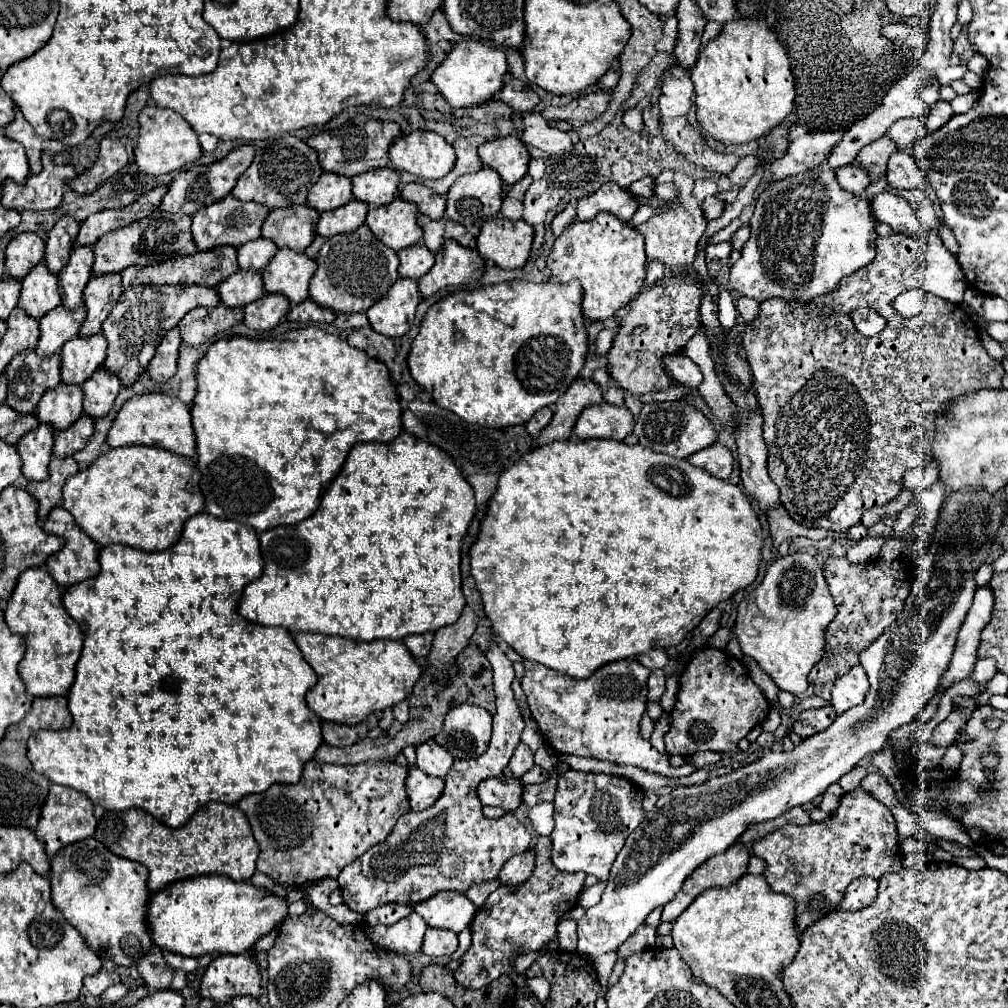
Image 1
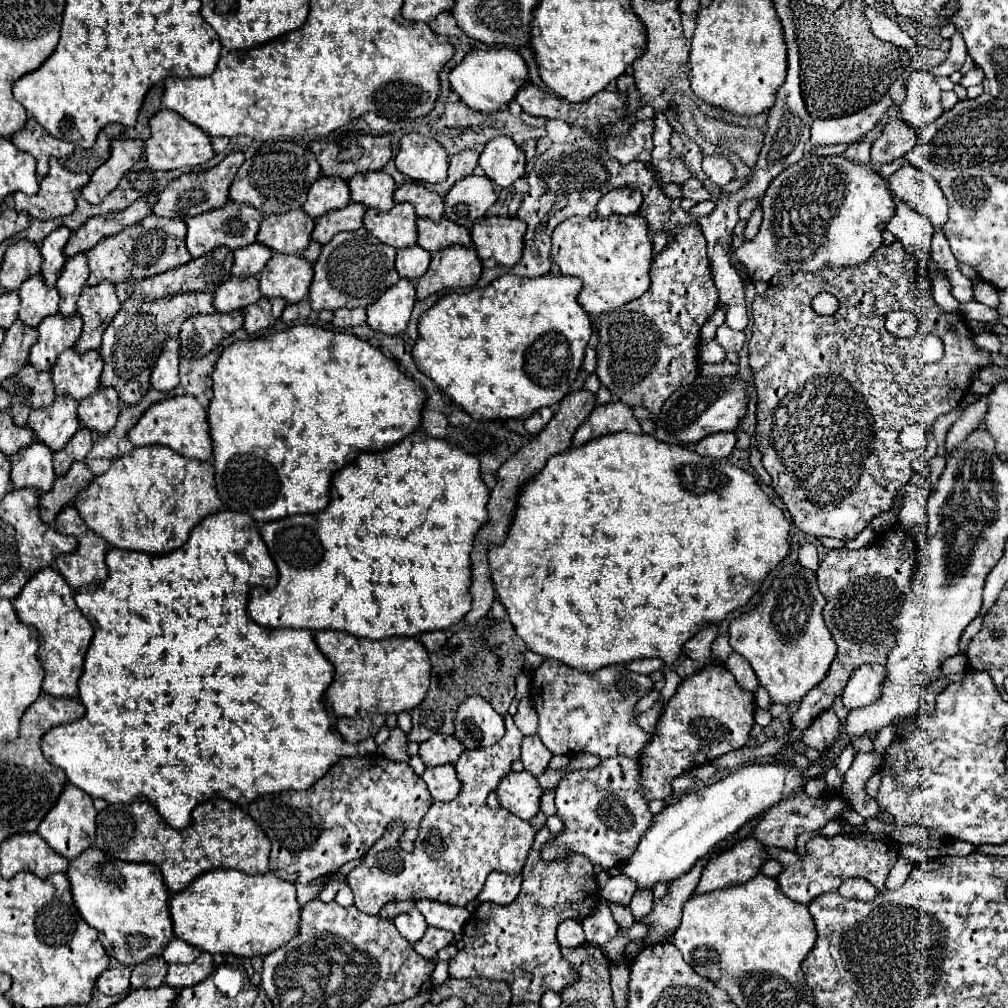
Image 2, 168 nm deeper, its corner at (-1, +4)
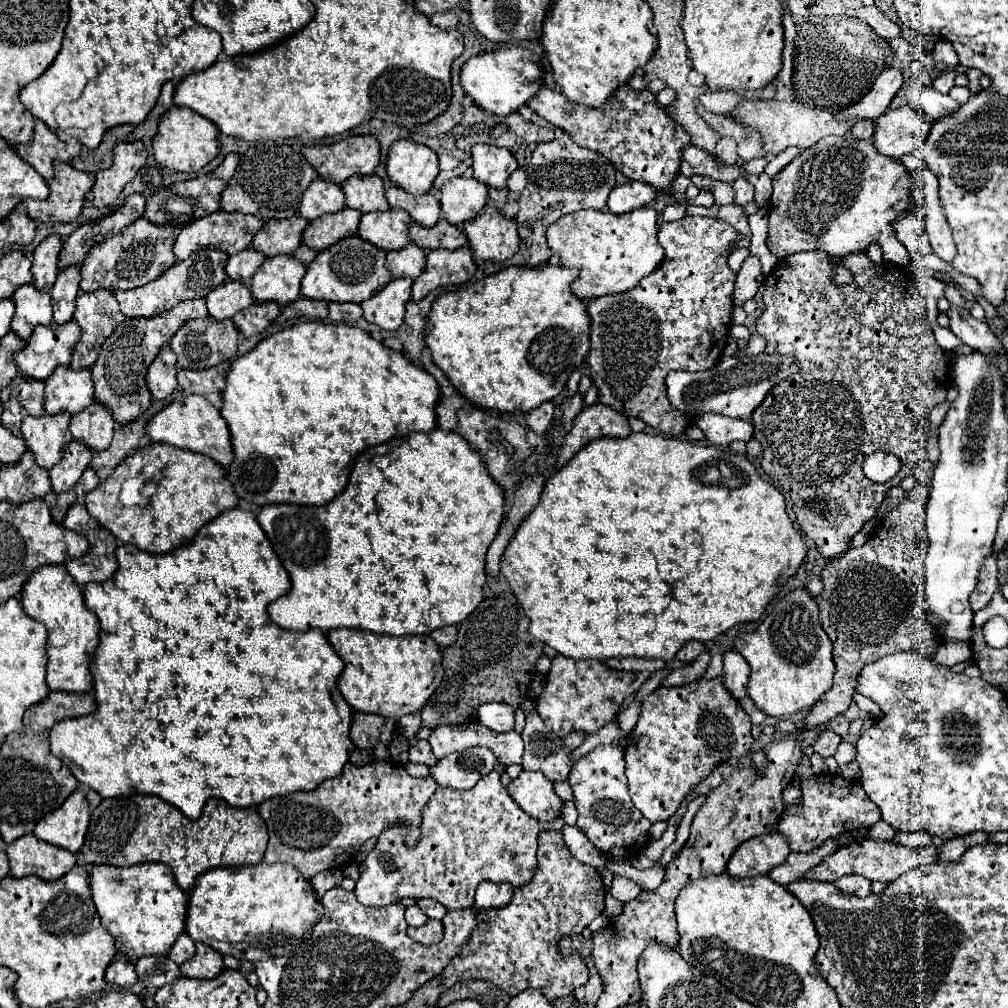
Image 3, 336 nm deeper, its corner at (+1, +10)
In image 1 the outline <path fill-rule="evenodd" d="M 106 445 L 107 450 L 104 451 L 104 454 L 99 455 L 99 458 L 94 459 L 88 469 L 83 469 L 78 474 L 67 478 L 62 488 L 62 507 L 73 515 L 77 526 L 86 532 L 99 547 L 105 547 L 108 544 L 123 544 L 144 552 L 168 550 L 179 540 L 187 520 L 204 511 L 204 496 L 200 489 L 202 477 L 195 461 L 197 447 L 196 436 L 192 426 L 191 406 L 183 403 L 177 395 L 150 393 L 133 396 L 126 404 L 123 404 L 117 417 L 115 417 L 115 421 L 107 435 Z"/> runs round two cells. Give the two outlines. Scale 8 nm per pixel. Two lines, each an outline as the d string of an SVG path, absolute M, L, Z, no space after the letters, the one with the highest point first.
M150 393L131 397L115 417L106 439L107 448L144 445L163 448L195 459L196 436L193 431L191 406L183 403L177 395Z
M144 445L107 448L104 454L94 459L88 469L83 469L78 474L74 474L74 476L67 478L62 488L62 507L66 508L67 511L73 515L73 519L75 523L77 523L77 526L86 532L99 547L105 547L108 546L108 544L123 544L124 546L129 546L130 548L135 548L136 550L144 552L168 550L168 548L171 548L171 546L179 540L183 531L183 526L187 520L204 511L204 496L200 489L201 478L195 459L186 458L186 456L169 452L169 450L163 450L163 448Z

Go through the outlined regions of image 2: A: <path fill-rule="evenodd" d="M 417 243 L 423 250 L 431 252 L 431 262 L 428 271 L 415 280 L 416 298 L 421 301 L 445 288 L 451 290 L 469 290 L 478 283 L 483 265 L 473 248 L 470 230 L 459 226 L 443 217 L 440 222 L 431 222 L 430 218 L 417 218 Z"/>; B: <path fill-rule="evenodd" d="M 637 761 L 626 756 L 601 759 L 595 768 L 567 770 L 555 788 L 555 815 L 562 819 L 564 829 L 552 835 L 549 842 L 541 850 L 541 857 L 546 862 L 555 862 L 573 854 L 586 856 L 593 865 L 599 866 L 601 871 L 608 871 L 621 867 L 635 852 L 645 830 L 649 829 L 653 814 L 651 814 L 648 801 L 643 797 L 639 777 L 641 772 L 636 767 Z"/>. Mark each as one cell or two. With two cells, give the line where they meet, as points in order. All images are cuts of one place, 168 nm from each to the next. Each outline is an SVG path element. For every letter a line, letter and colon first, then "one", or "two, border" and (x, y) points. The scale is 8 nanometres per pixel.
A: two, border (472, 247), (453, 244), (431, 253)
B: one

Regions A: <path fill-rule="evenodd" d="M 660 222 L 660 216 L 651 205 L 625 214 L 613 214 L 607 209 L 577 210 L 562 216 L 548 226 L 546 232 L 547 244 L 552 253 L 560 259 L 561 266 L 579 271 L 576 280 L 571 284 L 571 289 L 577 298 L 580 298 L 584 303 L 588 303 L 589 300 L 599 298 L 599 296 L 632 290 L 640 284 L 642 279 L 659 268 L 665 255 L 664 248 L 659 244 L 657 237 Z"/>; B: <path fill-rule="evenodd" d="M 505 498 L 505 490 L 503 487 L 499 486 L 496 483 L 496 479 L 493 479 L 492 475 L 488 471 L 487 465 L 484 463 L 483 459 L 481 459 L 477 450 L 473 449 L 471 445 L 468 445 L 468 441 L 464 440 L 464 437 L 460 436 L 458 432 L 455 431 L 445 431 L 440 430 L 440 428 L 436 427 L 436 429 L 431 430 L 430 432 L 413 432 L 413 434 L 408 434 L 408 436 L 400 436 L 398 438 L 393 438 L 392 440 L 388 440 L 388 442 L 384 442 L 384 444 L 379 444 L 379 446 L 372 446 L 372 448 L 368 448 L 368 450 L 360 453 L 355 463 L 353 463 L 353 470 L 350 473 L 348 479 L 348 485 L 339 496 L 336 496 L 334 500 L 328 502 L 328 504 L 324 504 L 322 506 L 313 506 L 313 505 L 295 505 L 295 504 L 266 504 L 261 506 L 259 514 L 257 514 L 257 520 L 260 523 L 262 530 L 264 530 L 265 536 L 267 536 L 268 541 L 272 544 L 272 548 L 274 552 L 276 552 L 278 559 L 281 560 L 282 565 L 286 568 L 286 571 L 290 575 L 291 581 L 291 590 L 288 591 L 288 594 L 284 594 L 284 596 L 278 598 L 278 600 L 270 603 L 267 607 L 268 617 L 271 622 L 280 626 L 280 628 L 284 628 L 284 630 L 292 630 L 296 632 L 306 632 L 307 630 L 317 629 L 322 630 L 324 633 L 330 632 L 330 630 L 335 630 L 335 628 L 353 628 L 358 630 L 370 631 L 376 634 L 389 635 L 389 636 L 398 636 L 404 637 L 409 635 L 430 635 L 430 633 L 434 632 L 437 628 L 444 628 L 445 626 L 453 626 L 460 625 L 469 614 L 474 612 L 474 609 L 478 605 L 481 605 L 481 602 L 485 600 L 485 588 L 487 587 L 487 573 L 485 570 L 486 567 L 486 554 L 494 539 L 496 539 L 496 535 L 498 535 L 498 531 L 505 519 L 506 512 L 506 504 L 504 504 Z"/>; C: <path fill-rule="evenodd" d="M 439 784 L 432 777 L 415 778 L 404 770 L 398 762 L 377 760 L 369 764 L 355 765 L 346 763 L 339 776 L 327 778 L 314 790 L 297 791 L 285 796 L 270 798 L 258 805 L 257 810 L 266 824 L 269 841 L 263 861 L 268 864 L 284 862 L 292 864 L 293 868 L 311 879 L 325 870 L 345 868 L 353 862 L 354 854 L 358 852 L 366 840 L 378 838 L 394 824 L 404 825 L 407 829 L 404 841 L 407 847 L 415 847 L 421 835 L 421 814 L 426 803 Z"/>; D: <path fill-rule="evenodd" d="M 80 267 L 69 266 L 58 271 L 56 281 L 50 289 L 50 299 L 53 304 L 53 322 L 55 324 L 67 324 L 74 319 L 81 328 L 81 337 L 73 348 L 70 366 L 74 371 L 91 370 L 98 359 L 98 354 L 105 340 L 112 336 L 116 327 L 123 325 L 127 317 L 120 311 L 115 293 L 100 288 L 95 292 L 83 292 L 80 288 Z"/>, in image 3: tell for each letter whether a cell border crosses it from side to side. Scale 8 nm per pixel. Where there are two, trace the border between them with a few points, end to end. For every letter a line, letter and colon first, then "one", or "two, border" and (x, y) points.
A: one
B: one
C: one
D: two, border (80, 290), (75, 299), (73, 318)

